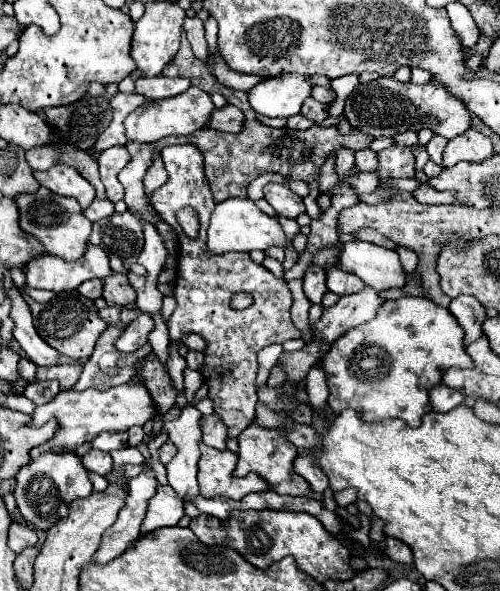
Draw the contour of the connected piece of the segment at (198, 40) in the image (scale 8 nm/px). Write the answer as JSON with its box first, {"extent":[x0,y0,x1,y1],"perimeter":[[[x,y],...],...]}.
{"extent":[184,17,208,61],"perimeter":[[[186,17],[184,19],[184,31],[186,31],[186,37],[192,45],[192,53],[206,61],[208,57],[208,47],[206,47],[206,39],[204,39],[204,25],[198,17]]]}

